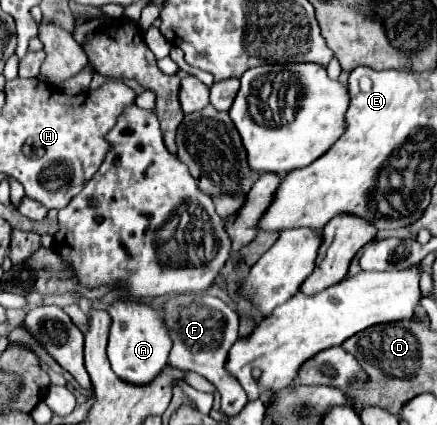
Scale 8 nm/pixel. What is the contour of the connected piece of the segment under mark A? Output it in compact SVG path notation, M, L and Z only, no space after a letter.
M114 302L108 308L108 314L112 318L110 336L108 336L108 360L112 372L120 380L134 386L150 384L166 366L168 352L172 348L166 326L162 322L162 310L136 302Z

